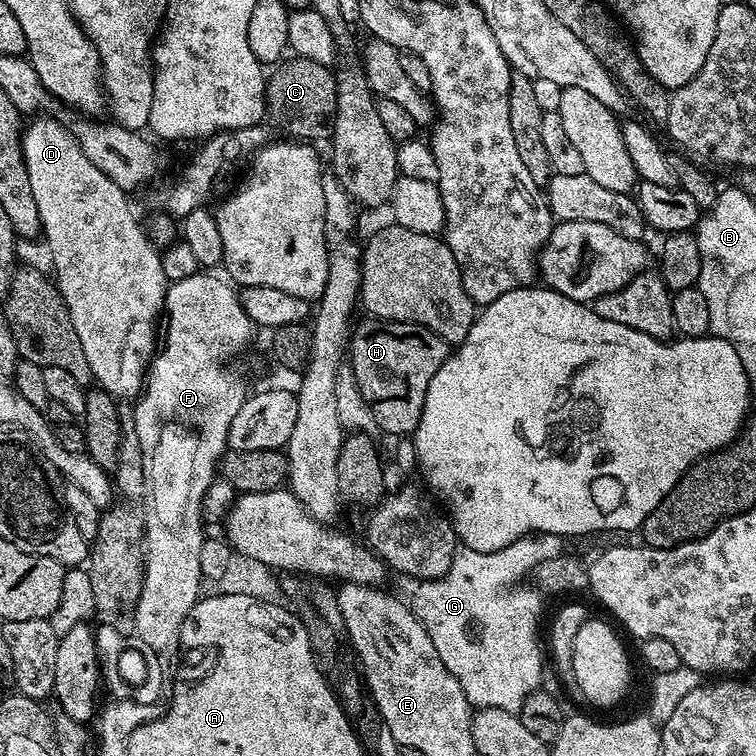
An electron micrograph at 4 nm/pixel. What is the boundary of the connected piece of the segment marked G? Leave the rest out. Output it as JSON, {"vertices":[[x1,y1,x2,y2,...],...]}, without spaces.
{"vertices":[[541,532,523,536,521,540,514,541,510,546,506,546,502,550,494,550,493,552,479,552,478,550,470,550,460,546,457,547,454,558,450,562,450,568,446,570,446,574,442,578,421,580,415,585,416,589,412,592,412,600,410,599,412,612,418,618,418,622,422,622,426,634,430,634,430,642,434,642,434,650,438,650,438,658,442,658,442,666,446,666,446,670,450,670,450,674,454,674,454,678,458,678,458,686,462,686,468,703,477,709,497,708,498,710,519,713,522,702,526,702,528,695,541,687,540,675,544,672,544,656,540,653,540,636,536,631,540,628,540,611,544,608,543,602,540,601,542,596,531,583,528,583,529,585,512,583,515,580,522,579,527,572,528,575,535,573,537,566,542,562,546,562,548,557,561,555,565,551,564,544,566,544,565,537]]}

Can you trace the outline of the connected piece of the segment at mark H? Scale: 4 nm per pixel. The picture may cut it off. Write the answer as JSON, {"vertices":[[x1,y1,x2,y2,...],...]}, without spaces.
{"vertices":[[364,318,351,333,350,356,351,352,350,365,357,376,358,390,375,406,372,412,377,429,389,432,392,438,411,437,422,418,430,378,438,374,438,366,450,355,449,345,428,328,417,330,411,324,395,322,385,326,375,318]]}

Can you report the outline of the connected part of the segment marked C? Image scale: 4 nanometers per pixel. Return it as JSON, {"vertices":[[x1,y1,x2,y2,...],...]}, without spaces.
{"vertices":[[298,55,291,59,277,63,267,77,264,86,266,112,289,132,285,132,289,137,300,142,317,142,329,135,336,114,336,78,329,65,310,62,310,58]]}

